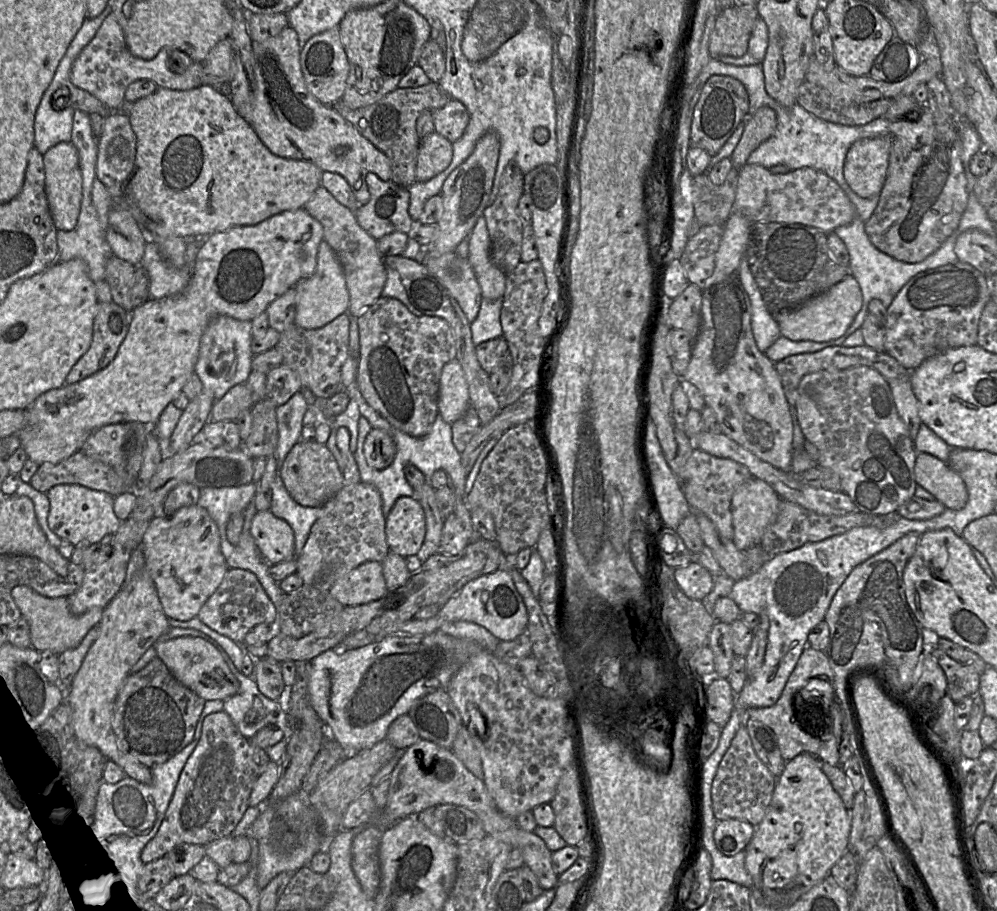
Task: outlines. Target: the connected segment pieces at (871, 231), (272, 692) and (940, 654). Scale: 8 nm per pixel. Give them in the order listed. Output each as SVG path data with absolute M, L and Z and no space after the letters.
M956 122L936 125L932 142L919 149L911 148L902 138L893 137L886 180L878 205L865 222L866 234L878 250L890 257L905 263L919 263L936 252L956 232L968 198L962 142Z
M263 657L255 661L253 678L258 690L271 700L283 701L288 687L285 685L281 663L270 657Z
M938 647L931 654L946 675L947 694L955 704L966 696L979 693L981 674L973 666L960 663Z

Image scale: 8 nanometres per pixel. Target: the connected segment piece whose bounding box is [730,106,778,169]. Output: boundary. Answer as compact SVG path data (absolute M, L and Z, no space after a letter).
M768 106L760 107L749 116L743 135L730 157L733 167L741 169L747 164L751 153L774 134L777 124L777 114Z

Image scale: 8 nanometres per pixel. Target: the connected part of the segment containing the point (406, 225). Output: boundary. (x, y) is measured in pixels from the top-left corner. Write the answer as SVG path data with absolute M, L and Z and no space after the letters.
M368 173L366 181L370 198L355 211L358 224L376 240L396 231L413 235L409 190L393 181L383 181L375 173Z

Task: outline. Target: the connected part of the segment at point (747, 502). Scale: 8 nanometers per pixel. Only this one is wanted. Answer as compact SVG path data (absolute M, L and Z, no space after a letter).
M751 477L735 490L731 499L733 543L745 551L760 545L768 526L775 520L781 498L765 481Z

